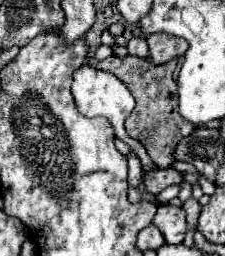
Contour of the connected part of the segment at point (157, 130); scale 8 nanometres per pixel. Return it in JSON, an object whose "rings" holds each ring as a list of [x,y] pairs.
{"rings":[[[112,55],[106,61],[98,61],[98,59],[86,61],[88,65],[96,67],[96,69],[114,73],[132,91],[132,95],[136,99],[136,107],[130,113],[130,117],[126,119],[126,131],[130,133],[130,137],[134,137],[136,141],[140,141],[146,147],[148,155],[152,157],[152,161],[158,167],[174,163],[172,153],[174,153],[176,143],[194,131],[194,125],[190,125],[178,113],[178,85],[172,79],[172,71],[178,62],[179,59],[176,58],[164,65],[154,65],[148,59],[140,59],[140,57],[132,57],[132,55],[128,55],[128,57]]]}

